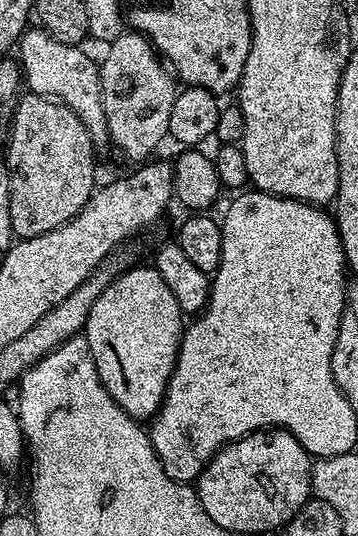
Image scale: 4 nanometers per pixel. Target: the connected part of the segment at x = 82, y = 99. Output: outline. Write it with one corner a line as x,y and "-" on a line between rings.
40,28
26,29
21,35
20,50
19,61
28,89
32,93
44,94
46,98
62,102
64,106
74,110
83,120
83,124
88,126
94,143
101,144
101,141
106,141
107,125
101,99
101,76
98,63
92,62
84,54
81,46
68,46
56,42
46,30

